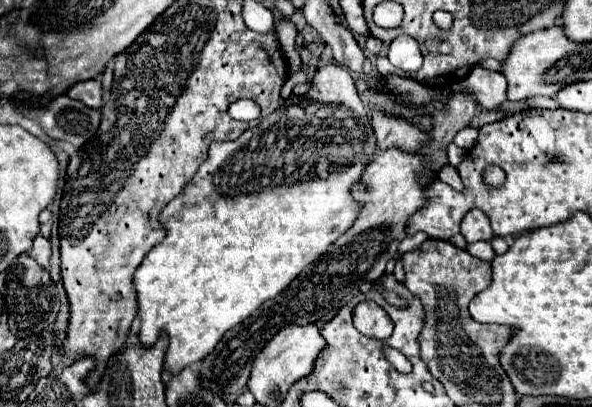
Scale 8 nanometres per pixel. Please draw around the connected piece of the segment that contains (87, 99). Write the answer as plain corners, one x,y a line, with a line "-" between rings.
91,79
91,81
83,81
83,83
73,85
67,91
67,95
81,101
81,103
85,103
85,105
89,105
91,109
99,109
101,107
101,91
103,91
101,83

